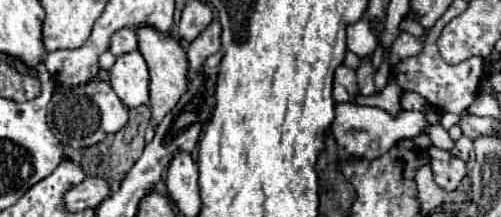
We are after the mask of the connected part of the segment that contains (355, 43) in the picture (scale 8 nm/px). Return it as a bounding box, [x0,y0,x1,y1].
[346,16,378,58]

